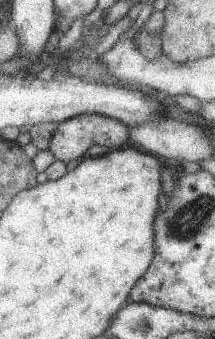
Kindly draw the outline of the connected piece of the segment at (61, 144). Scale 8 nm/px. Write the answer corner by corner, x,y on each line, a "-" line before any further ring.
85,113
59,122
55,133
51,136
48,150
55,160
62,161
66,164
71,159
82,159
85,157
87,155
86,151
91,145
101,145
101,147
113,151
119,149
128,139
127,125
121,123
121,121
111,119
107,115

